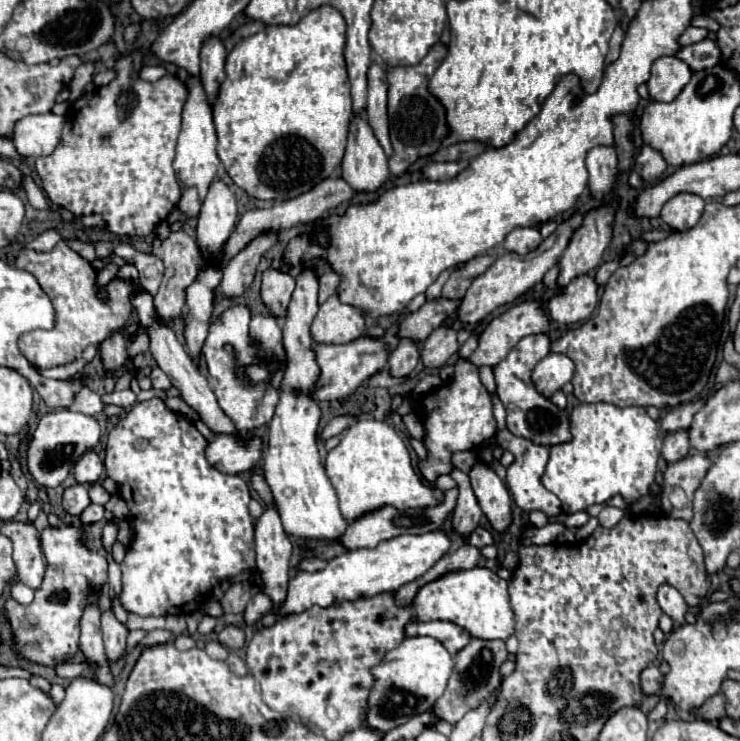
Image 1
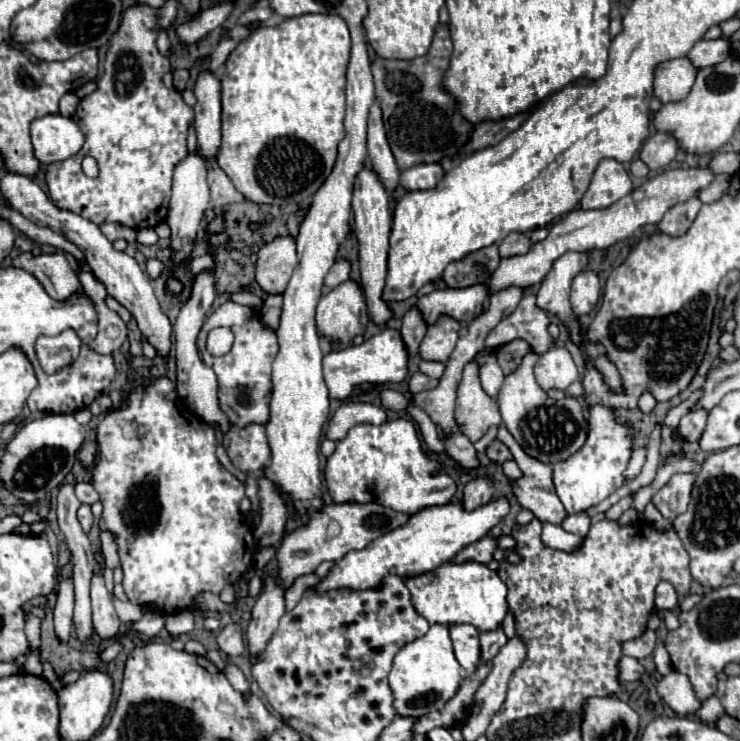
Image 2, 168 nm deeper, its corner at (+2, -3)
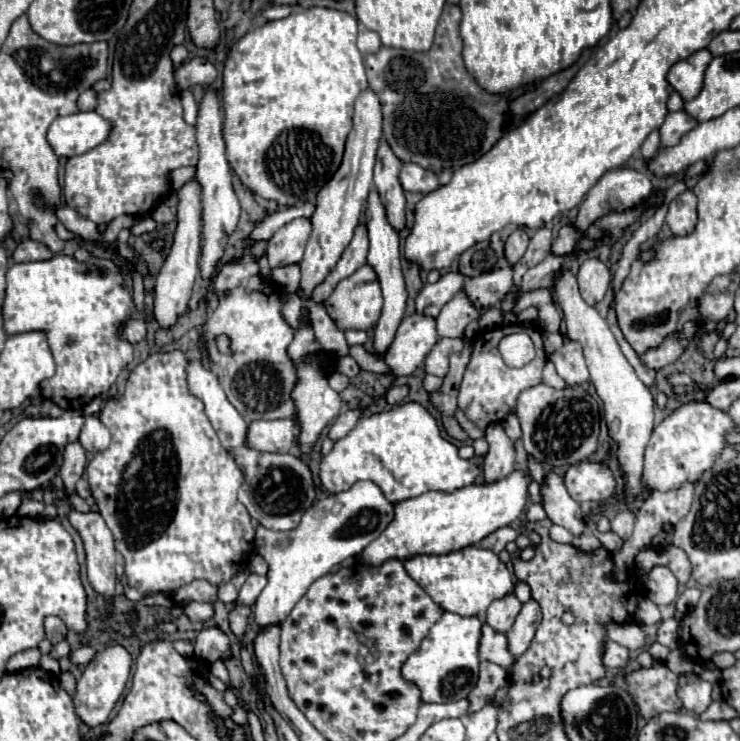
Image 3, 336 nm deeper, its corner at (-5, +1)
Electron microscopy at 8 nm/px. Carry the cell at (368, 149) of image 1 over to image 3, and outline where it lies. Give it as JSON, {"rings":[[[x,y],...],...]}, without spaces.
{"rings":[[[370,190],[368,194],[368,204],[366,204],[366,230],[368,230],[368,240],[370,240],[370,250],[368,250],[368,264],[374,268],[378,280],[380,280],[380,288],[382,288],[382,296],[384,296],[384,308],[380,314],[380,320],[374,328],[374,350],[376,354],[384,354],[384,350],[390,346],[396,328],[404,316],[406,310],[406,288],[404,288],[404,278],[402,278],[402,268],[400,268],[400,238],[396,228],[388,222],[386,216],[386,208],[380,200],[380,194],[376,190]]]}

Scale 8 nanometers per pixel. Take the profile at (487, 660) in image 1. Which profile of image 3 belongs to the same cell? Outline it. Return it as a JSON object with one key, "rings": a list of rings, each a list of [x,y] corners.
{"rings":[[[508,594],[508,598],[500,598],[500,600],[492,602],[492,606],[488,606],[486,624],[492,626],[496,632],[506,634],[514,626],[514,620],[516,620],[520,608],[522,608],[522,604],[518,602],[518,598],[514,594]]]}

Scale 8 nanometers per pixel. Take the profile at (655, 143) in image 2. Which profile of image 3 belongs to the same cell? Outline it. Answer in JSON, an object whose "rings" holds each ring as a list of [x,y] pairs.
{"rings":[[[684,110],[680,112],[668,112],[664,124],[660,126],[660,148],[676,146],[684,134],[688,134],[698,122],[688,116]]]}

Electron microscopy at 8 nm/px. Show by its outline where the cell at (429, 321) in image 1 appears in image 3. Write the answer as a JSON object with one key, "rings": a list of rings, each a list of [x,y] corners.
{"rings":[[[512,266],[480,274],[476,278],[468,278],[464,284],[464,292],[478,310],[486,310],[496,302],[500,302],[510,288],[512,288]]]}

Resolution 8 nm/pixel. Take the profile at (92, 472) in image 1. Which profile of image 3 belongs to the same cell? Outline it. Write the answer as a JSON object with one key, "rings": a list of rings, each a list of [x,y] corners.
{"rings":[[[88,416],[86,418],[86,424],[84,424],[84,430],[80,432],[80,440],[82,448],[86,452],[102,452],[110,446],[110,432],[108,428],[98,420],[98,416]]]}

